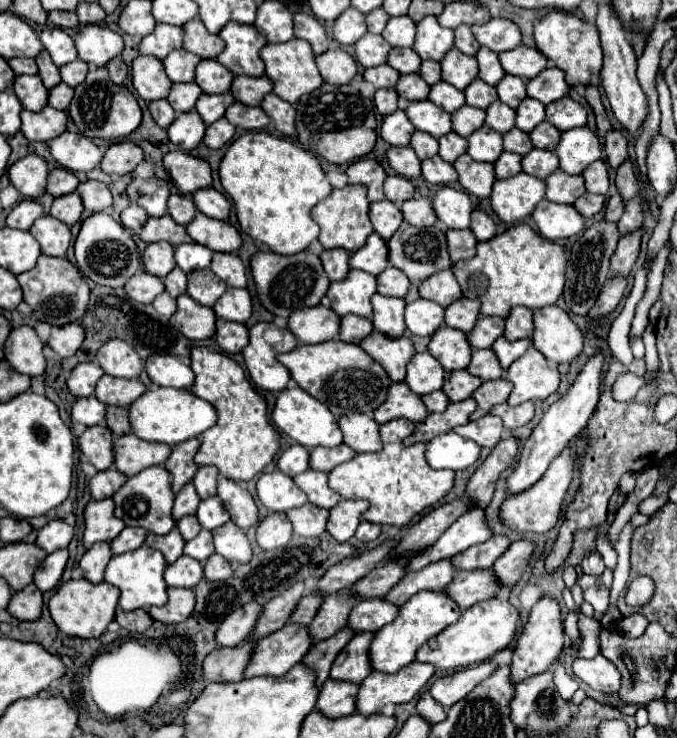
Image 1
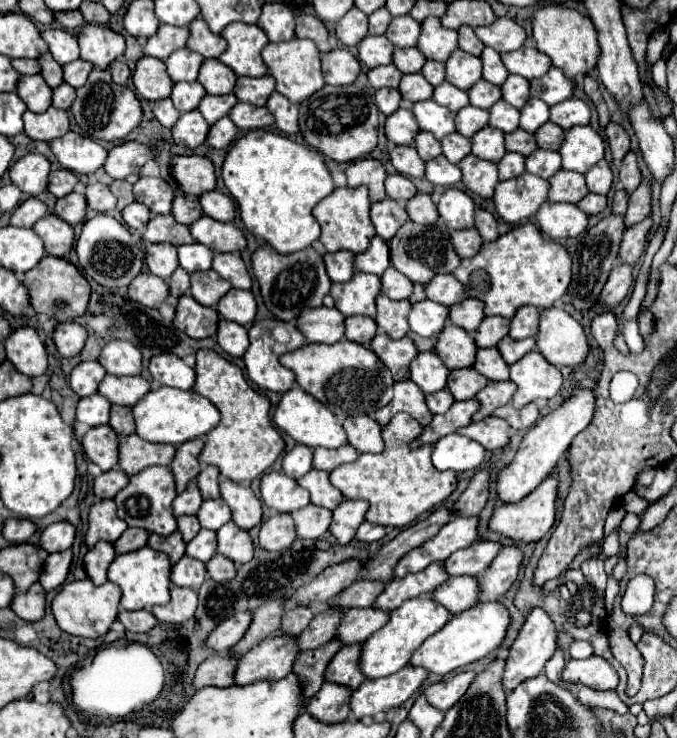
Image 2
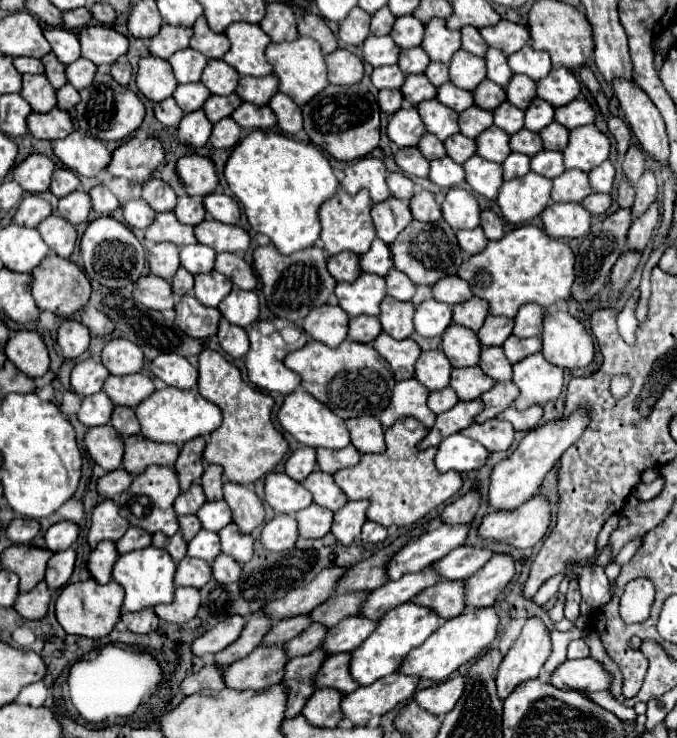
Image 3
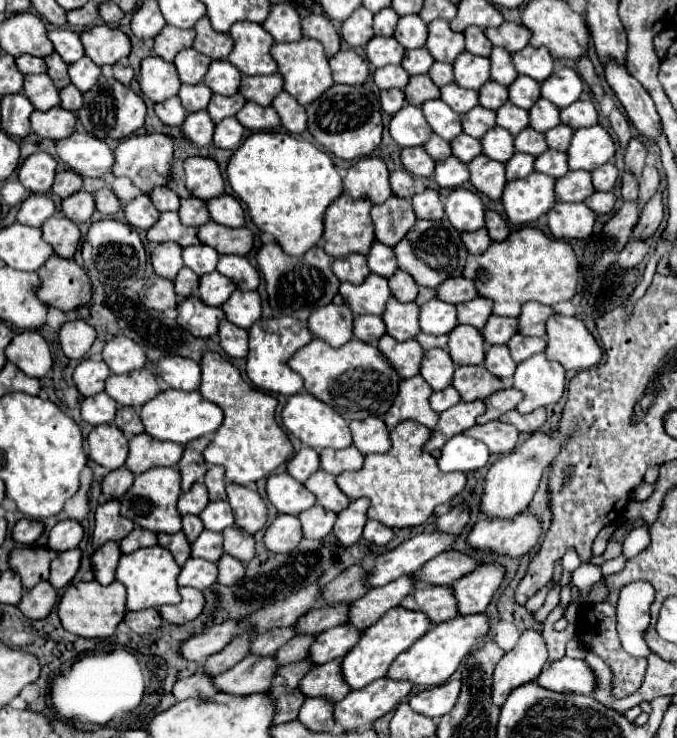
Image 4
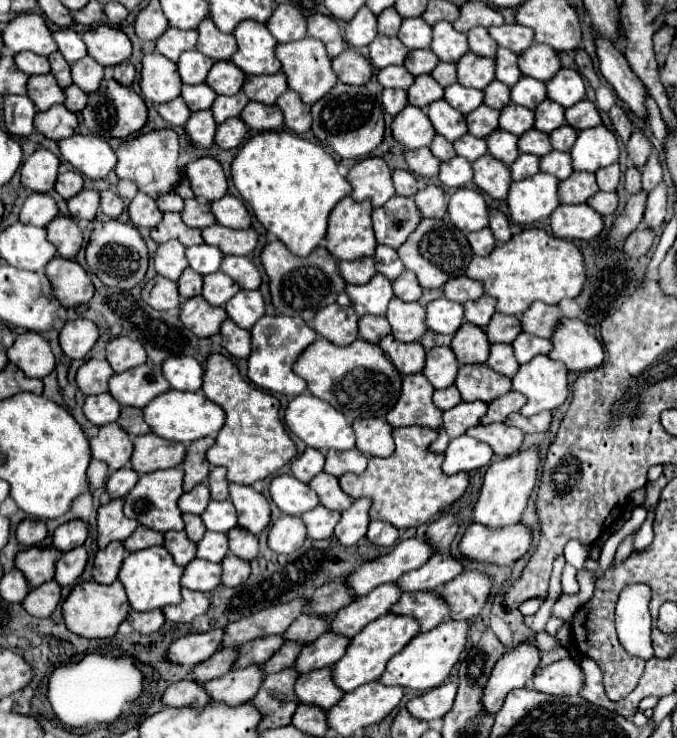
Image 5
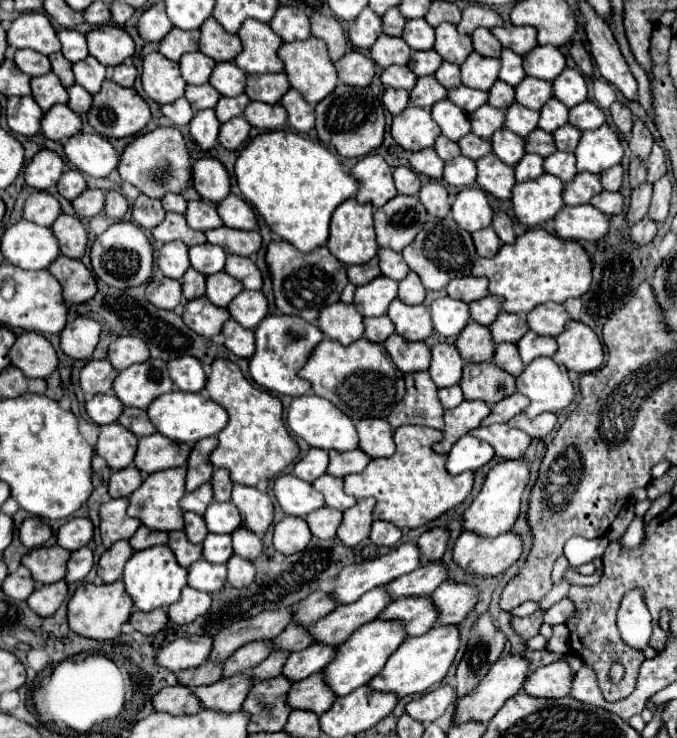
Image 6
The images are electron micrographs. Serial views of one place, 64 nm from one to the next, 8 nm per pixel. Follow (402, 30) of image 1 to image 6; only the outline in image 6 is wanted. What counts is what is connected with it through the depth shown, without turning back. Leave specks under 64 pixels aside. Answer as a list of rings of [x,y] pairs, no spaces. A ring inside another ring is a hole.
[[[424,18],[406,20],[402,40],[412,50],[430,50],[434,46],[434,28]]]

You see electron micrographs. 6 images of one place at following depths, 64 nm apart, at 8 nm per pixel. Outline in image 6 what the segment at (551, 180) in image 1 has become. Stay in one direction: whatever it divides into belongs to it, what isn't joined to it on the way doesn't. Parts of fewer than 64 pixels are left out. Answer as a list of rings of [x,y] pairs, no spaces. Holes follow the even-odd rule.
[[[578,172],[574,180],[564,184],[564,204],[566,206],[578,206],[590,202],[594,194],[600,194],[600,176],[590,172]]]

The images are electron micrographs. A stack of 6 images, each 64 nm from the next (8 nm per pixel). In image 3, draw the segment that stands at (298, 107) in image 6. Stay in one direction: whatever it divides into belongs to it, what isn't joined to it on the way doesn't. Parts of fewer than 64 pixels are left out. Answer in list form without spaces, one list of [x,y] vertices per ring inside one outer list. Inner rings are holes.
[[[276,92],[268,106],[276,114],[278,126],[282,128],[282,132],[296,134],[296,132],[302,130],[302,112],[300,112],[298,104],[292,102],[292,98],[284,96],[282,92]]]

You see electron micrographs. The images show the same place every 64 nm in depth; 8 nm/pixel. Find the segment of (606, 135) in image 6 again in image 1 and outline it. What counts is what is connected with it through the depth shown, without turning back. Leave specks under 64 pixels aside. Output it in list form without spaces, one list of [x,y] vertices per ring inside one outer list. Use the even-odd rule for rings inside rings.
[[[572,128],[562,132],[556,156],[560,158],[562,172],[580,174],[588,164],[602,158],[602,146],[590,128]]]

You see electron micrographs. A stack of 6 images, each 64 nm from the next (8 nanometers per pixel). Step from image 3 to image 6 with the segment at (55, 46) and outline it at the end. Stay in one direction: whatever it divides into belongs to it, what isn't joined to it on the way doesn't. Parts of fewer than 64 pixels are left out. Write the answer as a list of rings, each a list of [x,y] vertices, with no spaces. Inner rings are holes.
[[[60,30],[58,32],[58,40],[62,42],[62,54],[74,64],[80,62],[88,56],[88,46],[86,46],[86,38],[84,34],[80,34],[78,30]]]

